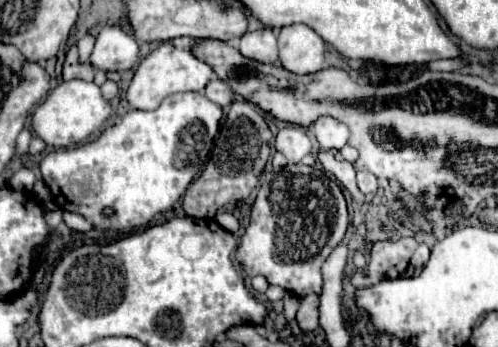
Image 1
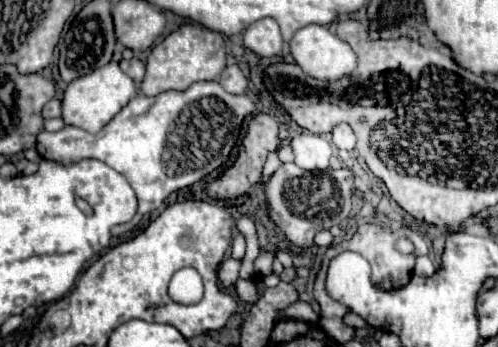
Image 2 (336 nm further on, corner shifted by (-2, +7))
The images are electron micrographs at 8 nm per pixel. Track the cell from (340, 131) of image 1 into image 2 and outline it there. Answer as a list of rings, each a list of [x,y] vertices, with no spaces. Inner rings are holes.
[[[337,124],[333,130],[331,130],[331,136],[333,136],[333,144],[337,148],[353,148],[355,146],[355,134],[353,130],[349,128],[349,124]]]

